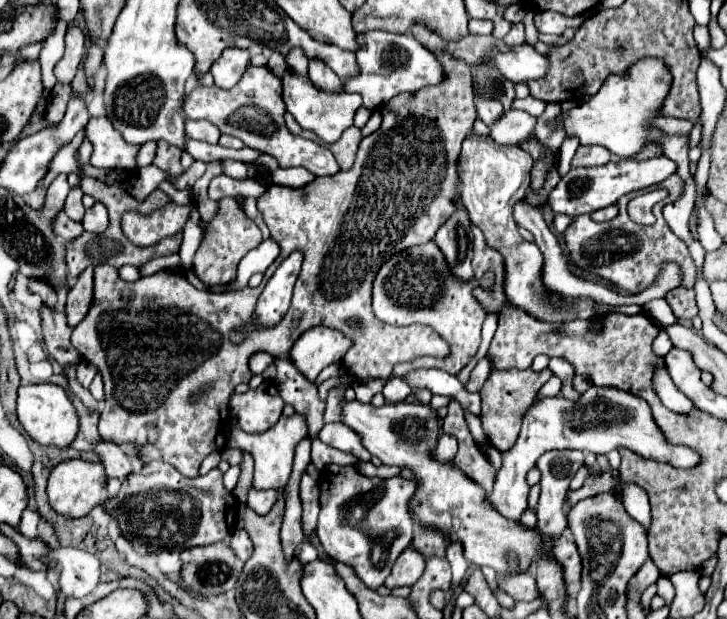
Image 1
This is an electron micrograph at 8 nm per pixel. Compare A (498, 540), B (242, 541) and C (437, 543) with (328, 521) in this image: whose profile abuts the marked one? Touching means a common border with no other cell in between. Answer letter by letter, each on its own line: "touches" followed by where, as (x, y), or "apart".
A: touches (411, 508)
B: apart
C: touches (412, 533)

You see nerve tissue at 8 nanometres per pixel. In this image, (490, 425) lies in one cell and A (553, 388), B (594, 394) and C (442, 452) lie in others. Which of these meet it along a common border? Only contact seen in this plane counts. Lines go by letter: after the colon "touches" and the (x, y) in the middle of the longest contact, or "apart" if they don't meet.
A: touches (542, 385)
B: touches (521, 427)
C: apart

